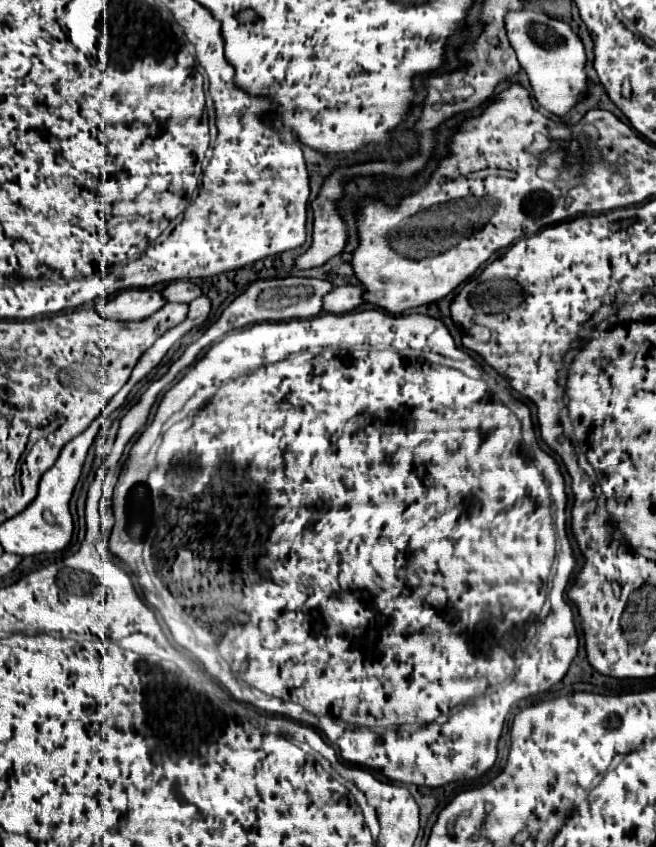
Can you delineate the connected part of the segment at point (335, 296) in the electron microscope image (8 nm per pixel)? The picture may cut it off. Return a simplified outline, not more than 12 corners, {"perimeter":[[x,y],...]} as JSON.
{"perimeter":[[338,286],[324,312],[344,314],[366,300],[362,286]]}

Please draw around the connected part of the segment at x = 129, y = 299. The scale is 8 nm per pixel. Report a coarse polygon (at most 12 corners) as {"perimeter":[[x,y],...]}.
{"perimeter":[[154,288],[120,292],[96,308],[108,320],[144,320],[166,304]]}

